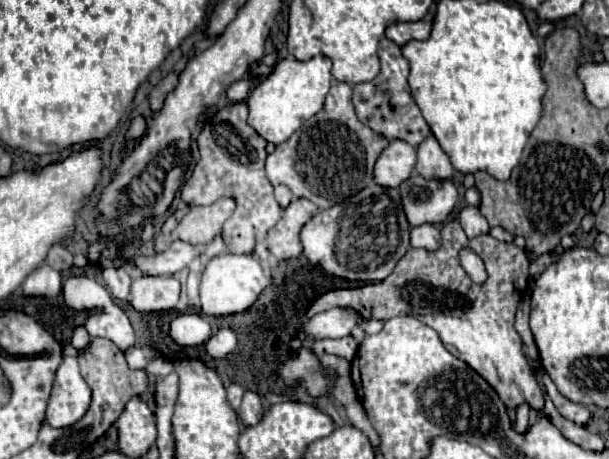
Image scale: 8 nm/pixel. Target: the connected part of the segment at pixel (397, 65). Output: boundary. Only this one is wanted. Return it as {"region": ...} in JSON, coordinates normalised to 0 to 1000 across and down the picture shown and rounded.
{"region":[[[626,83],[622,92],[622,131],[626,131],[626,157],[619,161],[619,170],[580,187],[583,248],[599,275],[622,288],[635,305],[662,305],[675,318],[688,318],[704,296],[708,283],[672,200],[672,183],[668,183],[672,135],[662,126],[658,105],[635,83]]]}

